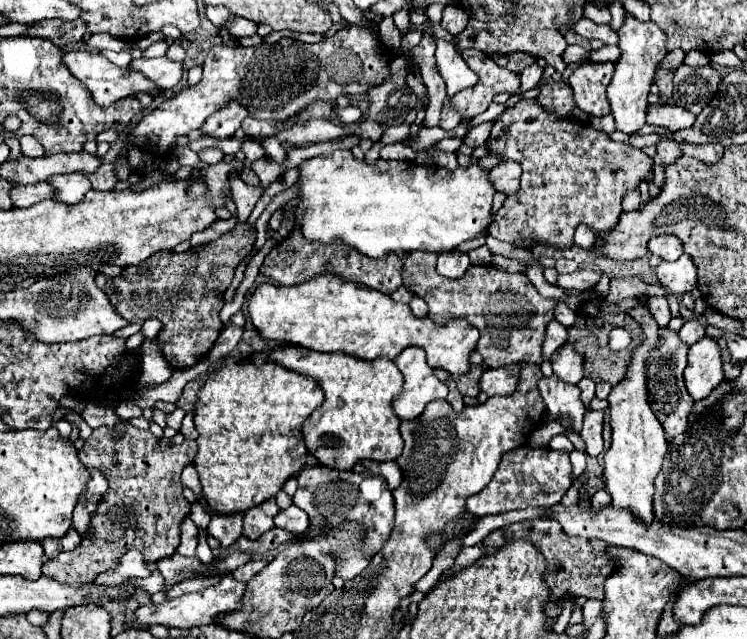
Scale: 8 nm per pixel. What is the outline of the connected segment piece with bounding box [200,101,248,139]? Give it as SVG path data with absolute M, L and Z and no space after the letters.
M230 101L228 107L220 109L208 121L200 127L200 133L204 137L214 137L214 139L228 139L234 135L234 131L242 125L246 117L246 109L238 101Z

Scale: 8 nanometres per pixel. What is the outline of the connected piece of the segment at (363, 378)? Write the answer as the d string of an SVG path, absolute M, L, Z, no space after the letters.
M296 345L270 353L254 353L252 359L258 363L266 359L278 361L292 371L316 379L324 389L324 403L306 419L302 429L306 447L318 459L318 465L352 471L356 461L394 461L400 457L400 421L392 409L392 399L400 393L404 379L392 359L378 357L376 361L360 361L344 353L320 353Z

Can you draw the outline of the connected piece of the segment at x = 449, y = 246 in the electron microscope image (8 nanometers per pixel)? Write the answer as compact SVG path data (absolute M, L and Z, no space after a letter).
M334 151L332 155L320 155L320 159L308 159L300 165L300 205L298 211L294 215L294 223L302 229L304 237L308 241L320 241L320 243L332 243L334 239L342 239L348 245L354 245L362 255L366 257L384 257L388 253L410 253L410 251L432 251L432 253L442 253L442 251L452 251L454 247L458 247L464 241L472 241L480 235L488 235L488 227L490 227L490 219L492 219L492 197L496 193L494 185L488 181L488 169L484 169L480 165L480 159L470 157L470 165L462 167L458 165L454 171L446 169L446 167L438 167L438 165L418 165L418 163L406 163L406 161L382 161L378 159L376 165L366 165L364 161L354 159L354 155L350 151Z

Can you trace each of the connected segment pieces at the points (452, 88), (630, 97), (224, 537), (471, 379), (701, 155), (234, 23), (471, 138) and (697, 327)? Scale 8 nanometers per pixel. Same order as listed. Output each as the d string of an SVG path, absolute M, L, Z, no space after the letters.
M438 41L436 65L446 83L446 97L454 97L460 89L476 85L476 73L464 63L460 51L446 41Z
M626 15L626 21L620 27L618 35L620 35L618 47L622 51L622 57L616 63L616 73L612 77L612 83L608 85L608 101L612 107L616 131L636 135L646 125L646 109L648 109L646 97L654 81L656 65L666 55L666 35L652 21L640 23L634 15Z
M234 513L232 517L212 515L212 521L208 525L208 533L214 535L222 543L224 549L228 549L242 535L242 517L244 517L244 513Z
M472 367L470 373L466 375L460 375L460 377L454 377L456 381L456 387L462 395L470 395L470 397L476 397L480 393L480 377L482 377L482 367Z
M682 143L680 149L682 149L684 155L696 157L700 161L704 159L706 163L718 163L722 153L724 153L722 145L688 145L688 143Z
M234 17L230 21L226 21L222 25L222 29L226 29L228 35L236 37L236 35L256 35L256 23L242 19L242 17Z
M488 121L488 123L482 123L482 125L474 127L472 131L468 131L464 143L470 145L470 147L478 147L478 145L482 145L482 143L488 139L488 133L490 133L490 131L492 131L492 123L490 123L490 121Z
M692 319L692 321L688 321L688 323L682 325L678 337L680 337L680 341L686 341L686 345L690 347L690 345L694 345L696 341L700 341L700 339L704 337L704 329L706 329L706 327L704 327L700 321Z

